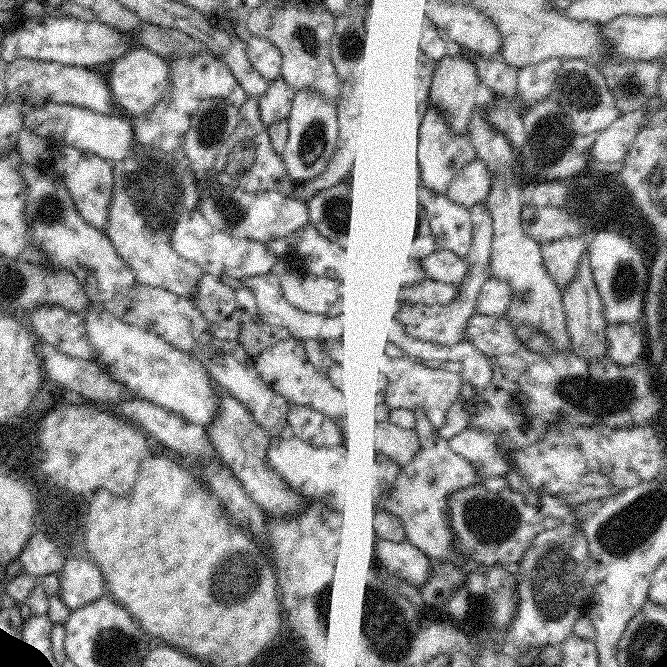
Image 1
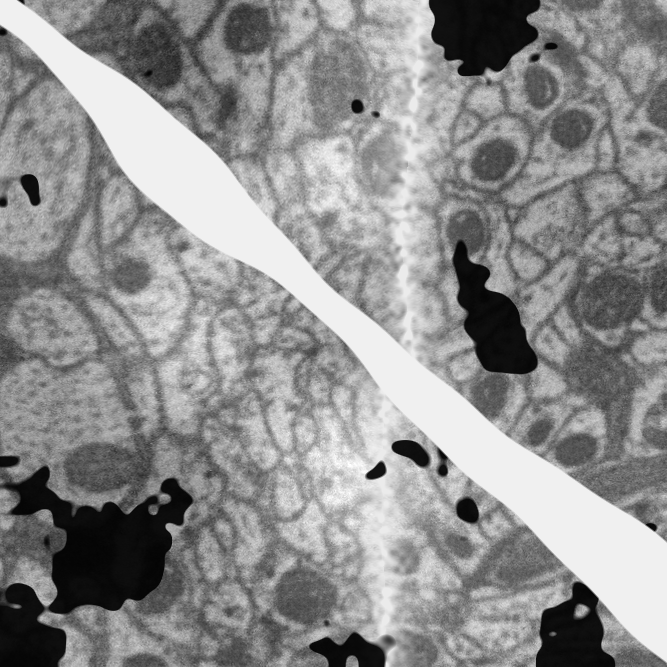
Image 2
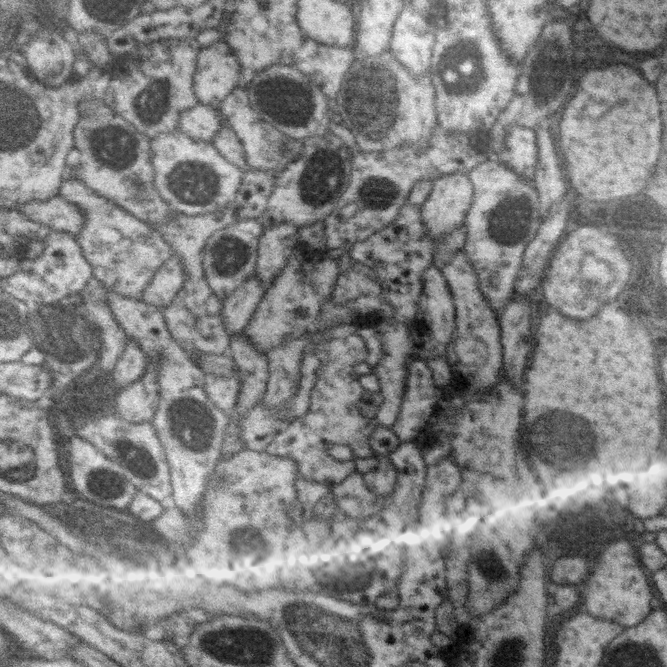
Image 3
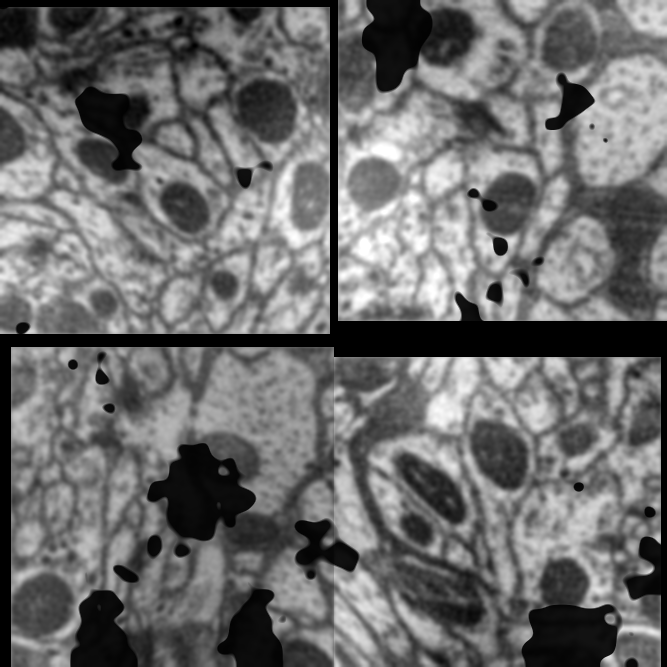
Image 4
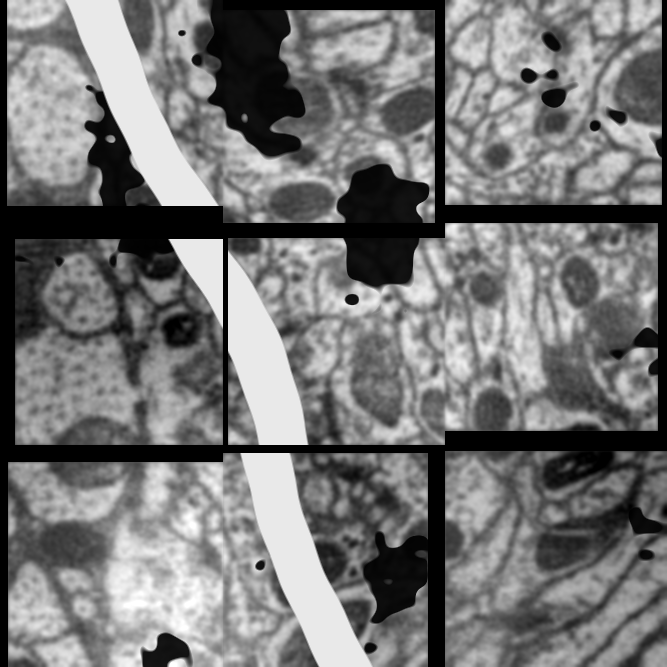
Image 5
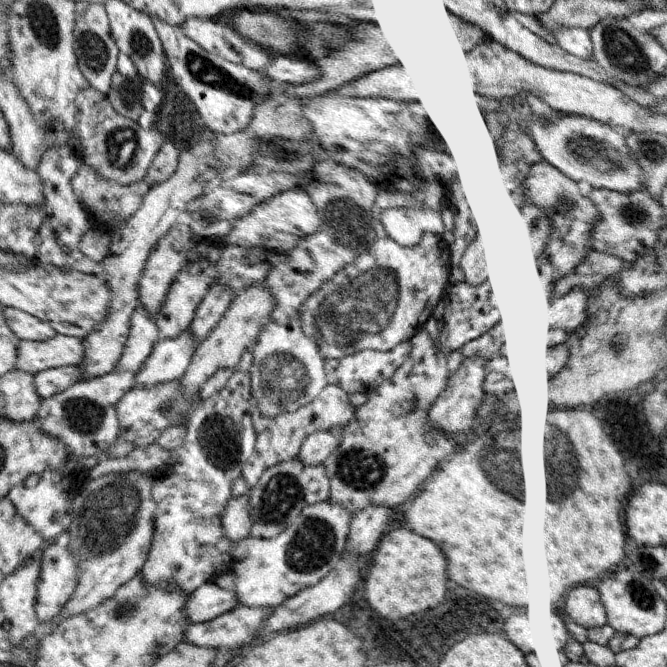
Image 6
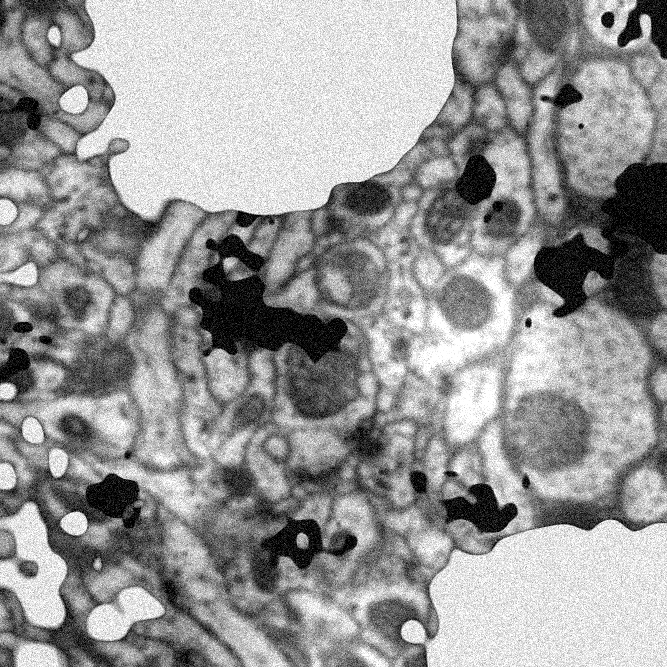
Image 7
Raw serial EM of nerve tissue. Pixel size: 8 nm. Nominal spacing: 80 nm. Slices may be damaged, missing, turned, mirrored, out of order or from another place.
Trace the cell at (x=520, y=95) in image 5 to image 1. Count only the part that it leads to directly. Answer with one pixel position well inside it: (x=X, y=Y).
(x=278, y=101)

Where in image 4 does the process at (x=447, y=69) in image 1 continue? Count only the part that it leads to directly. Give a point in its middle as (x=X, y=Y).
(x=36, y=212)

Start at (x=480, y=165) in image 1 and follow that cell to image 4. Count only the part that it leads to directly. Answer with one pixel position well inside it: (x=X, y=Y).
(x=179, y=295)

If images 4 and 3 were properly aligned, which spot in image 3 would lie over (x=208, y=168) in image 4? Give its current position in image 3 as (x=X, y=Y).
(x=217, y=146)

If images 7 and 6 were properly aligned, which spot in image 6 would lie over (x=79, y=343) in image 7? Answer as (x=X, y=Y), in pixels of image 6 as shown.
(x=149, y=119)

